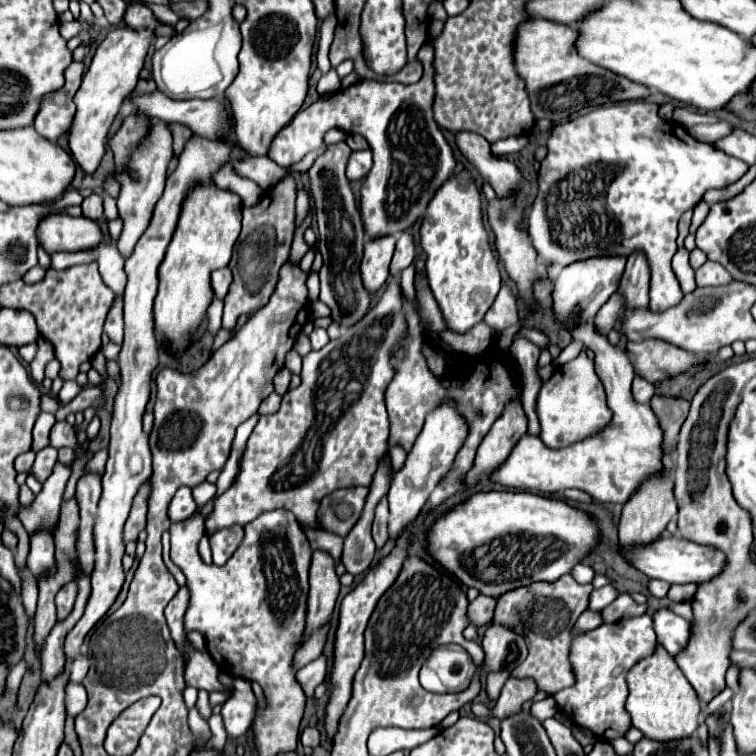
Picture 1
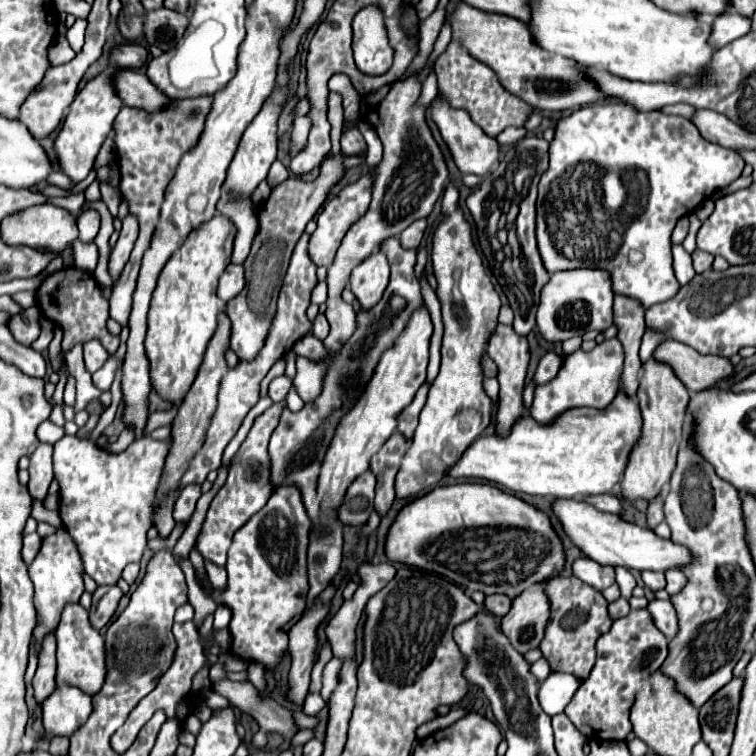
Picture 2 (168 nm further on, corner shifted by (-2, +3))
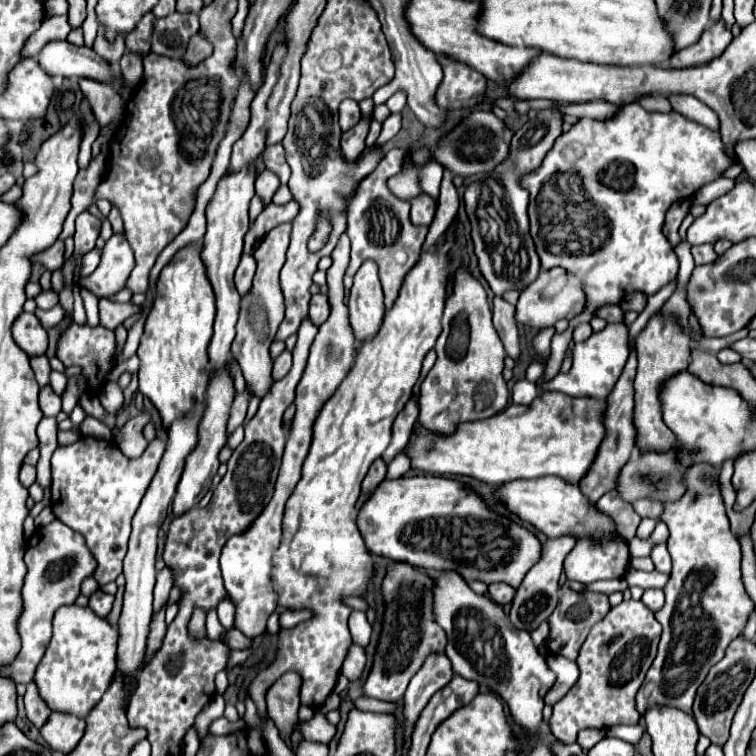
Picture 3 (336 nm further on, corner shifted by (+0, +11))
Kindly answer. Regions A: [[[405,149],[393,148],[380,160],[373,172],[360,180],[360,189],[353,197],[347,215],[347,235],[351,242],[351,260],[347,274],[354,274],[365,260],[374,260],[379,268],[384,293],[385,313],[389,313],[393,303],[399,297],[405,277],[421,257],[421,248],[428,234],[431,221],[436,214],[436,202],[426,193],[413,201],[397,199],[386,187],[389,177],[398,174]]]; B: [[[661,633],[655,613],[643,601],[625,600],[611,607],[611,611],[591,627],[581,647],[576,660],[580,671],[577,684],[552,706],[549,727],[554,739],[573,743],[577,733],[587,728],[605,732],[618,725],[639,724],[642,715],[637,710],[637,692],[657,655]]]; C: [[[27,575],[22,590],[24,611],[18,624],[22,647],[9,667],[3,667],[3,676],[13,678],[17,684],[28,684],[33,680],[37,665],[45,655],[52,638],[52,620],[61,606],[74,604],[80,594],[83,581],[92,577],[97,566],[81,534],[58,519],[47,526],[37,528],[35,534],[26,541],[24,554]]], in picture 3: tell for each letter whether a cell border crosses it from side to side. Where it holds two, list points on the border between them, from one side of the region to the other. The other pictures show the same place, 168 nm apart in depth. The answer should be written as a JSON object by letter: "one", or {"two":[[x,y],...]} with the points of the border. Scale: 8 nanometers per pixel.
{"A":{"two":[[410,201],[409,221],[417,226],[427,226]]},"B":"one","C":"one"}

